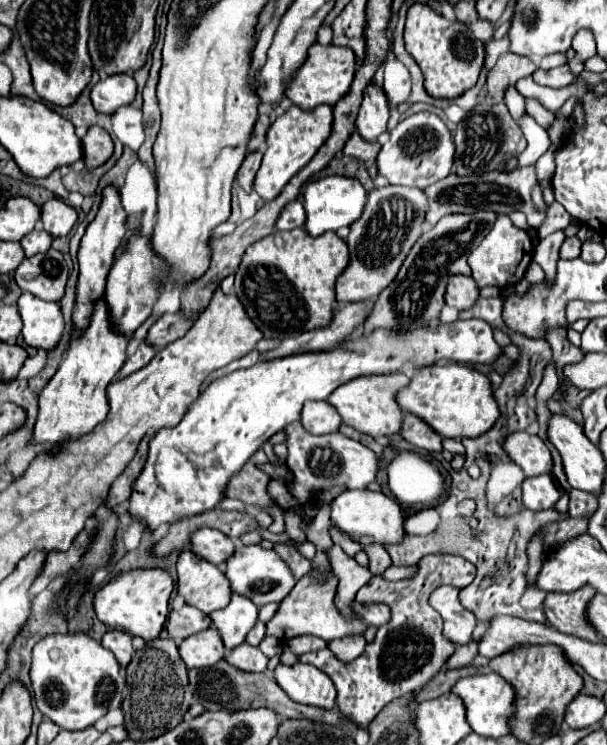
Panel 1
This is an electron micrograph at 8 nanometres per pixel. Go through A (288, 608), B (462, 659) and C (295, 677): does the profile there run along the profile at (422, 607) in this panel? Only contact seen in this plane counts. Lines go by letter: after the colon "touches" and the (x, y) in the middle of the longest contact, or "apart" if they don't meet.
A: touches (385, 605)
B: touches (449, 657)
C: touches (326, 674)

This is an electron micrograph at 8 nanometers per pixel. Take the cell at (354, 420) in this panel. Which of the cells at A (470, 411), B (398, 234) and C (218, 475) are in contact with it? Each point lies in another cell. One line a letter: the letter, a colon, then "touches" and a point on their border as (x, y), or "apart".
A: touches (396, 397)
B: apart
C: touches (358, 378)

